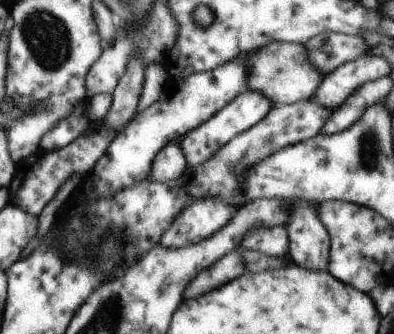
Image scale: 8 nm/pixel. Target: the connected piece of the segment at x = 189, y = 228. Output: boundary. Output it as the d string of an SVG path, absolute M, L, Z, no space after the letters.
M200 198L192 202L182 212L167 231L163 247L187 247L210 237L229 223L236 209L219 198Z

